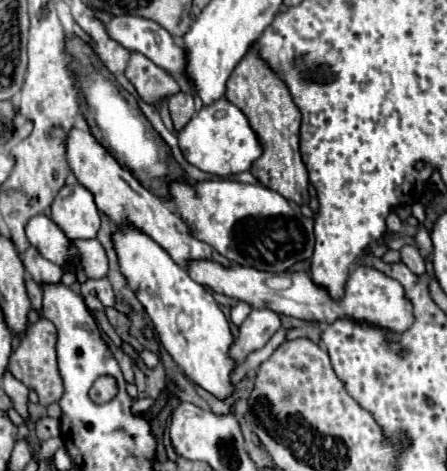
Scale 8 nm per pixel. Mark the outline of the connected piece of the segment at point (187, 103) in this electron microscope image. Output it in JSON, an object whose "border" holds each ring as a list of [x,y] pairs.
{"border":[[[180,92],[176,96],[172,96],[168,100],[168,110],[172,114],[172,122],[174,122],[174,128],[180,130],[182,126],[188,124],[188,120],[196,114],[196,106],[194,106],[194,98],[186,92]]]}

